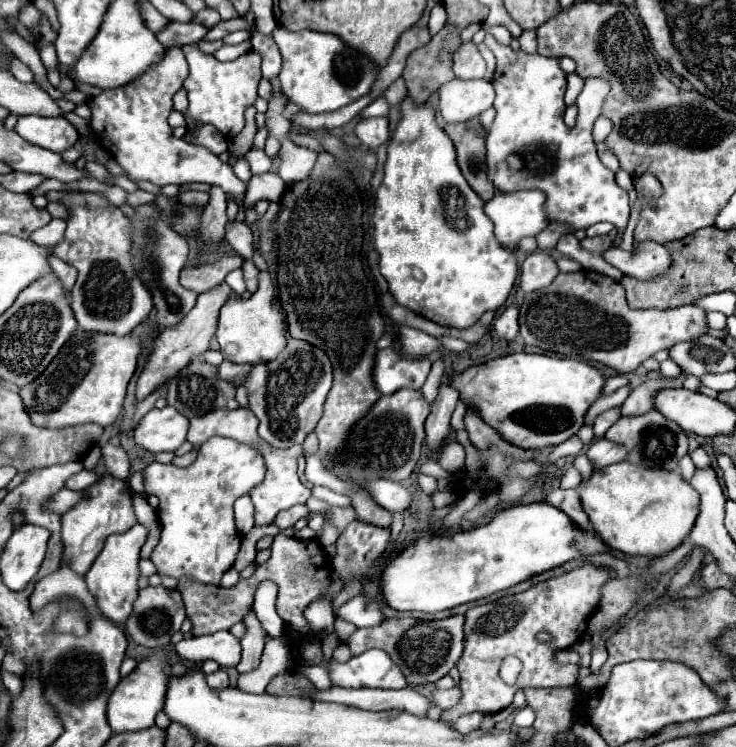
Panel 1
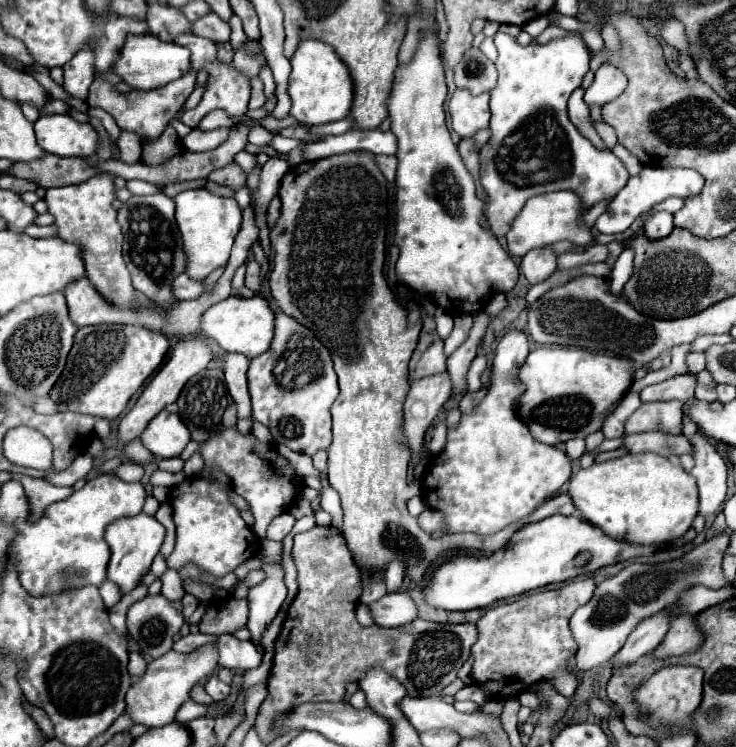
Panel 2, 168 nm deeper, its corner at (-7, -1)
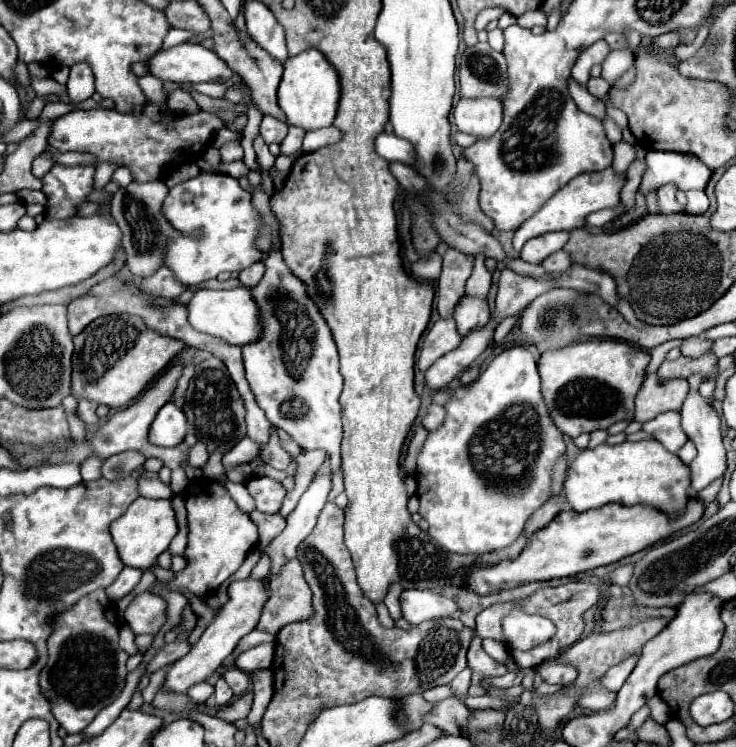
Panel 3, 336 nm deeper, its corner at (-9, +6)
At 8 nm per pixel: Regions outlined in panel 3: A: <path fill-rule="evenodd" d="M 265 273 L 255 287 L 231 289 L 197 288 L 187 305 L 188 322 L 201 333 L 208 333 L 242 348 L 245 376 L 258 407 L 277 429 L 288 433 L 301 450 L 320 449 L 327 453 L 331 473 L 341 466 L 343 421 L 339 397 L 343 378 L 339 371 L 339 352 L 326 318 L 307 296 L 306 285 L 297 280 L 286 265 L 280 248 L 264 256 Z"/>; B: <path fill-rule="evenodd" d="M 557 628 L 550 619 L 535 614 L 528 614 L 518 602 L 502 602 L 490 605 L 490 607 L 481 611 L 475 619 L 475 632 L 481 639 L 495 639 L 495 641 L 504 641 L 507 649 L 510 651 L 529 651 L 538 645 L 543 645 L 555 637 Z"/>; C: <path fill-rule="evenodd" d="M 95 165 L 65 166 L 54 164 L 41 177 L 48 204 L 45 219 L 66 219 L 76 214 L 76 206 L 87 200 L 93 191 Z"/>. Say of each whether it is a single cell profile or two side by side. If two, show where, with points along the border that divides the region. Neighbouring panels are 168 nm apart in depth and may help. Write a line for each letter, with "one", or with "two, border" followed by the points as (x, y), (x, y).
A: two, border (251, 288), (251, 297), (260, 318), (260, 334), (256, 339), (241, 346)
B: two, border (516, 603), (501, 619), (502, 637), (504, 640)
C: one

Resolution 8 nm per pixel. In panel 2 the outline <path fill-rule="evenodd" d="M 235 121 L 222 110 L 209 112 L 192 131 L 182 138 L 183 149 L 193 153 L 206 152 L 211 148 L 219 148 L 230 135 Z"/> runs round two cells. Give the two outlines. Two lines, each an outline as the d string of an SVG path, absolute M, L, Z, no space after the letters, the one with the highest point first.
M216 110L213 112L209 112L209 115L204 117L200 123L198 123L197 128L200 130L212 130L214 128L227 127L232 128L235 126L235 121L231 119L225 112L222 110Z
M194 126L192 131L182 138L181 144L183 149L193 153L206 152L211 148L219 148L230 135L230 128L221 127L212 130L200 130Z

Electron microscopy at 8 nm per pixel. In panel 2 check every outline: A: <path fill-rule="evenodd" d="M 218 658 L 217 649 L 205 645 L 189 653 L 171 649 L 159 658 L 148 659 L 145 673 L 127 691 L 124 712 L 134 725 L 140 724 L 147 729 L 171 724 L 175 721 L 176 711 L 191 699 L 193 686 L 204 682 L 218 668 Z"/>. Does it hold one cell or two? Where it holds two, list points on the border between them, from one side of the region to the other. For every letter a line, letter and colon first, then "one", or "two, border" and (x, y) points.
A: one

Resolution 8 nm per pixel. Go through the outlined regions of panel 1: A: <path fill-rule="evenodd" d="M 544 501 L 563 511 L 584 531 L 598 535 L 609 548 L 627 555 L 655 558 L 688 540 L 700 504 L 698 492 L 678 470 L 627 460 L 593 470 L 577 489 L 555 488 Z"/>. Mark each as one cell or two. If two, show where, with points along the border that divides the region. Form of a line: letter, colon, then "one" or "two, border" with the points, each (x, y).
A: two, border (577, 489), (580, 505), (587, 515), (594, 532)

